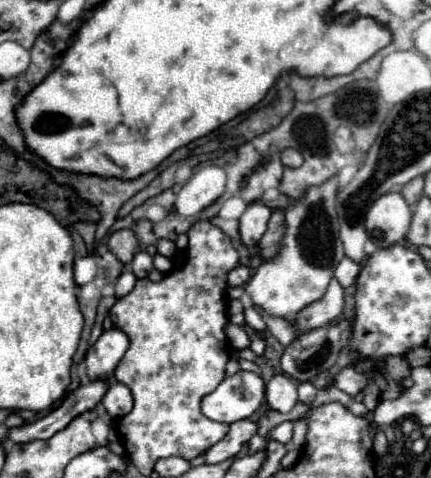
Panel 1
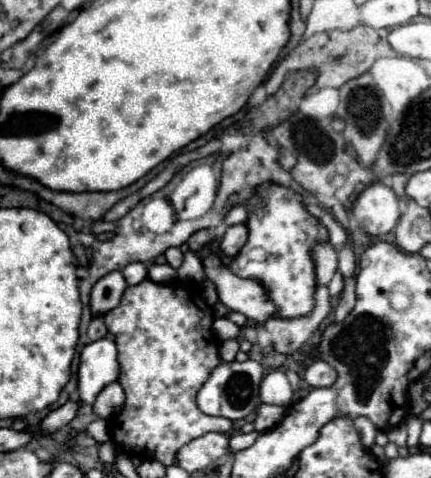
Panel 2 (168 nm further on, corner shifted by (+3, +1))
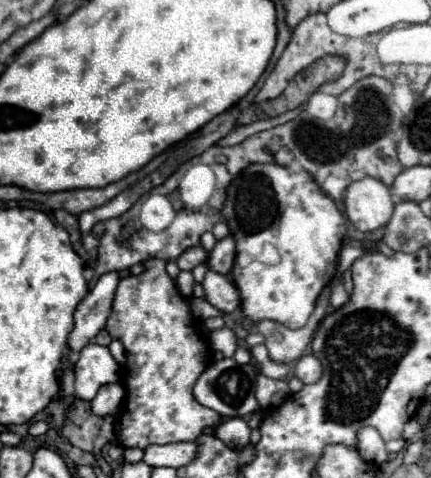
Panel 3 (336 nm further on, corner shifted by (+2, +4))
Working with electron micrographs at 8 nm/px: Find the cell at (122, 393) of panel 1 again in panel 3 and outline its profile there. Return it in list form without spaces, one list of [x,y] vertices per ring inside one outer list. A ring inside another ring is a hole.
[[[108,383],[100,387],[98,395],[92,399],[92,413],[100,417],[118,415],[124,407],[124,387],[120,383]]]

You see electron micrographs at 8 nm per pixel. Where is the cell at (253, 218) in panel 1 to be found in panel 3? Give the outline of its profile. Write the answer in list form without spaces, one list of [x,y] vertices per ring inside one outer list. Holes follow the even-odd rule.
[[[232,235],[220,239],[210,253],[208,267],[222,273],[222,275],[228,275],[232,271],[232,265],[234,265],[234,245],[236,245],[236,241]]]

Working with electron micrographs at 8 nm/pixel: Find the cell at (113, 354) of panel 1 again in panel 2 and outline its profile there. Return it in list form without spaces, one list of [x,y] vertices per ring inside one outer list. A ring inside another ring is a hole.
[[[109,338],[97,340],[87,344],[81,350],[81,364],[79,364],[79,384],[77,392],[81,402],[93,404],[97,394],[119,376],[119,362],[117,362],[117,348],[115,342]]]

